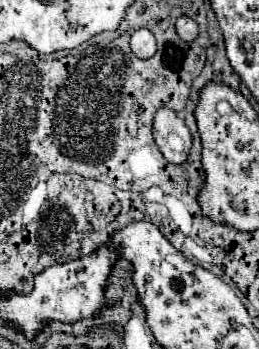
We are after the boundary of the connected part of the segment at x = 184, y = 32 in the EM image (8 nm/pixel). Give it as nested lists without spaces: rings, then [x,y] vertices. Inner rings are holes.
[[[179,17],[177,23],[175,23],[175,27],[177,27],[177,35],[183,41],[193,41],[197,37],[197,33],[199,33],[197,23],[193,19],[189,19],[189,17]]]

